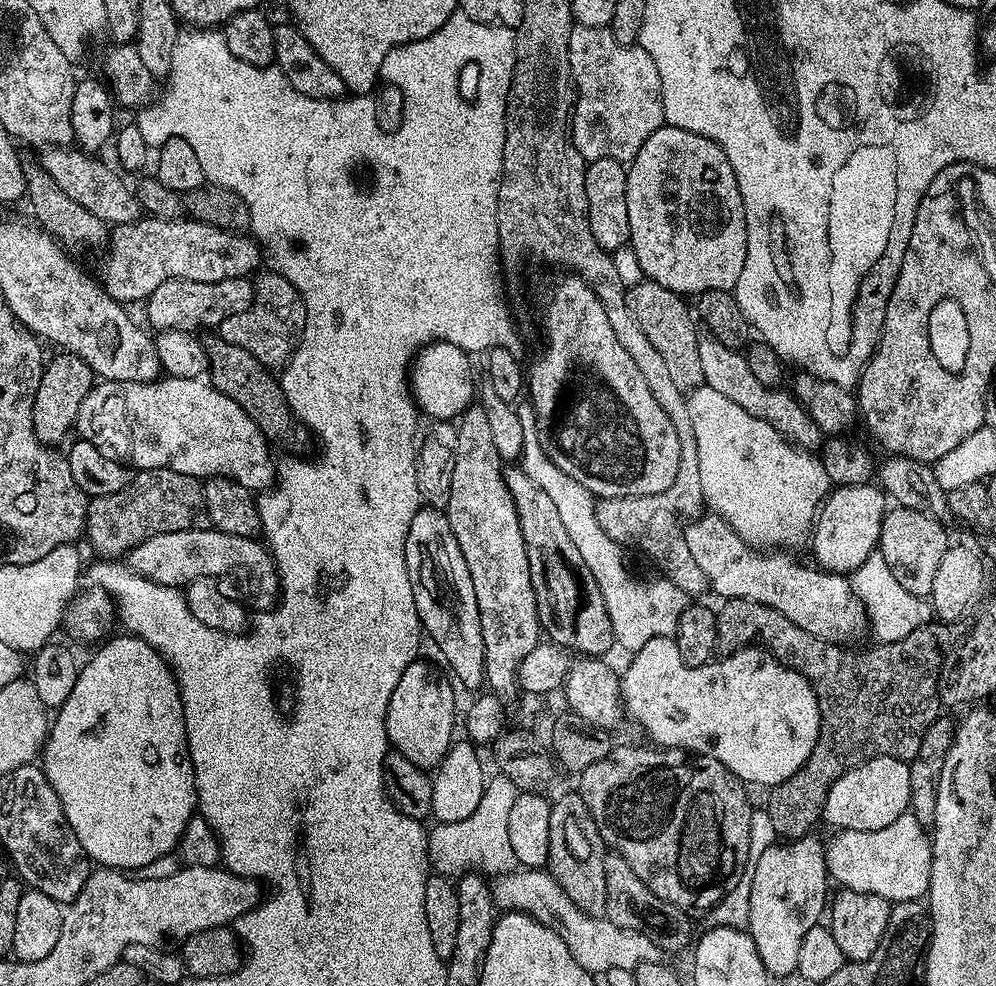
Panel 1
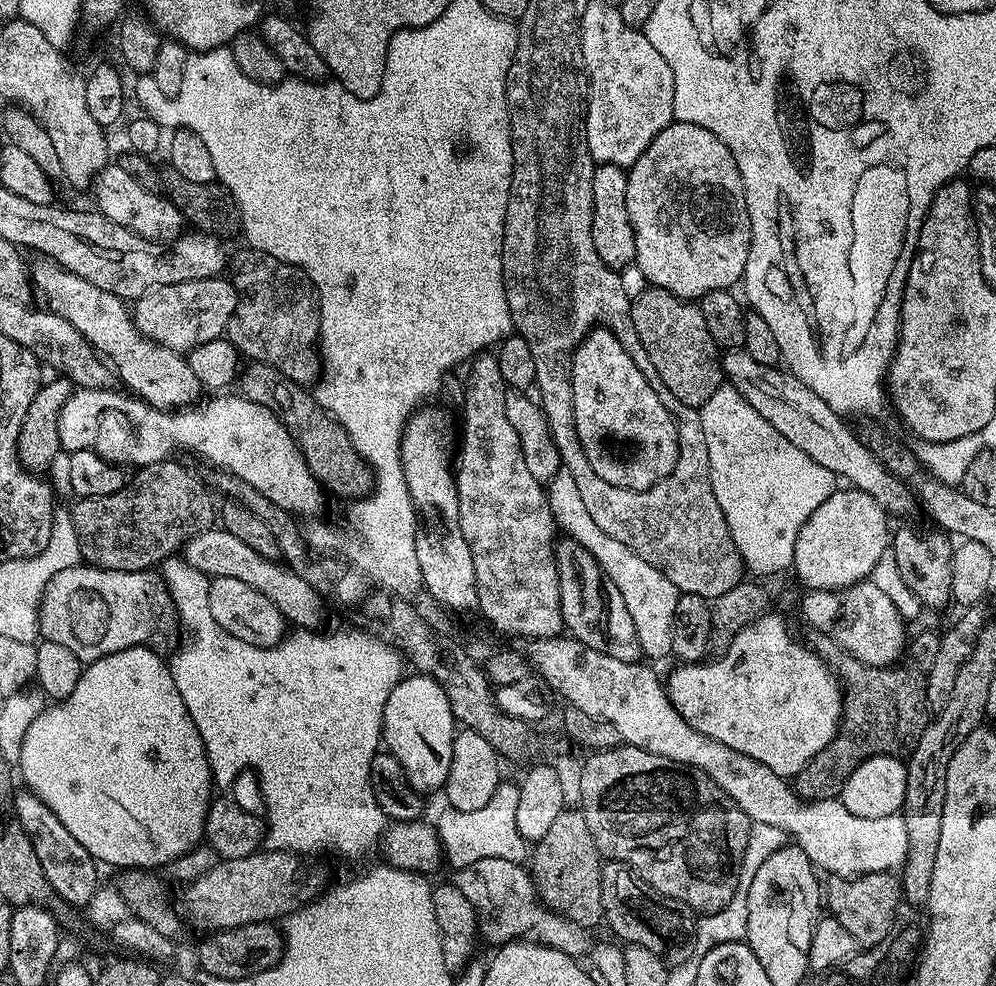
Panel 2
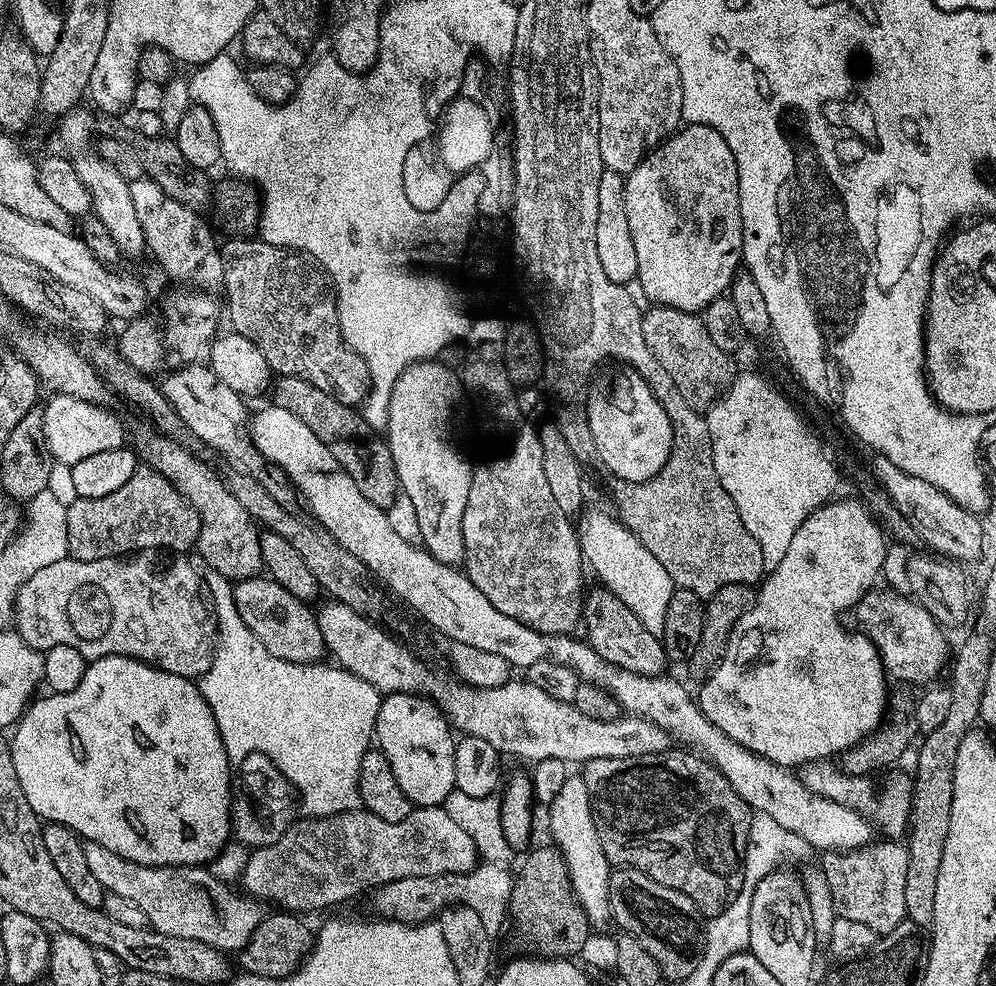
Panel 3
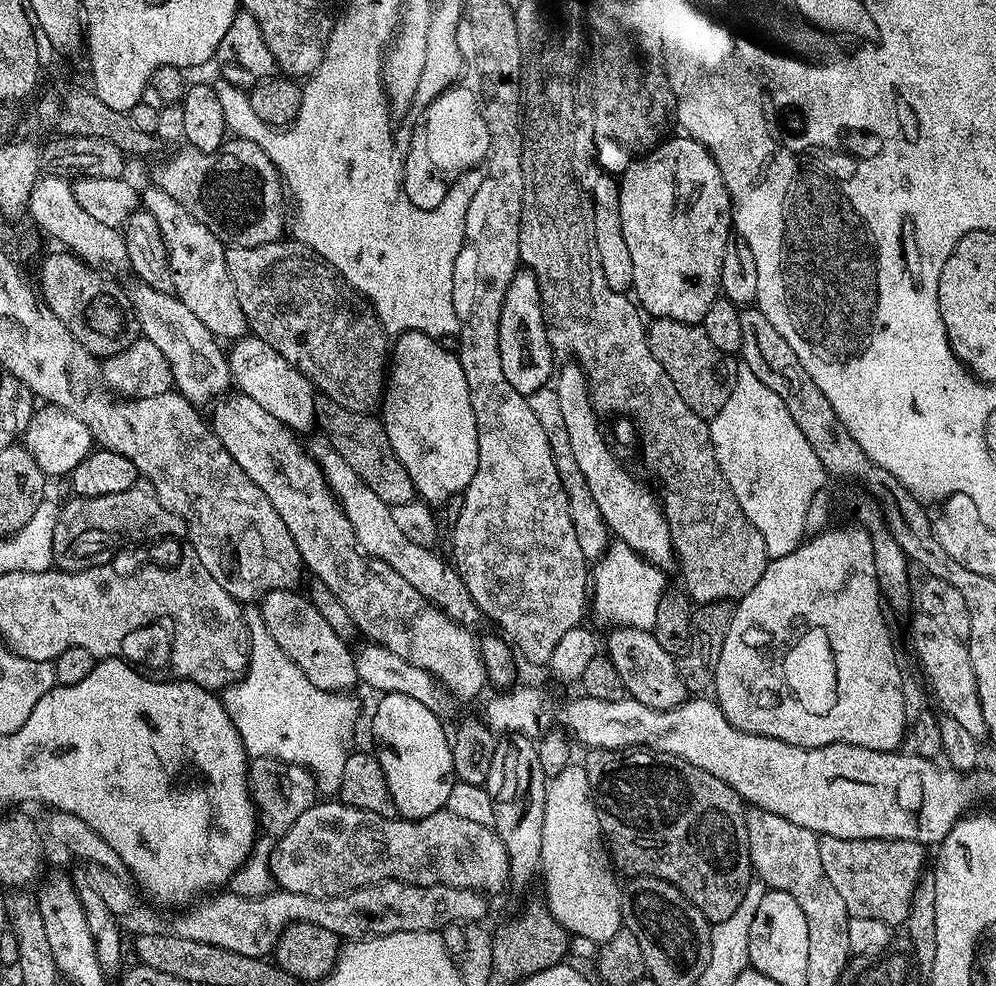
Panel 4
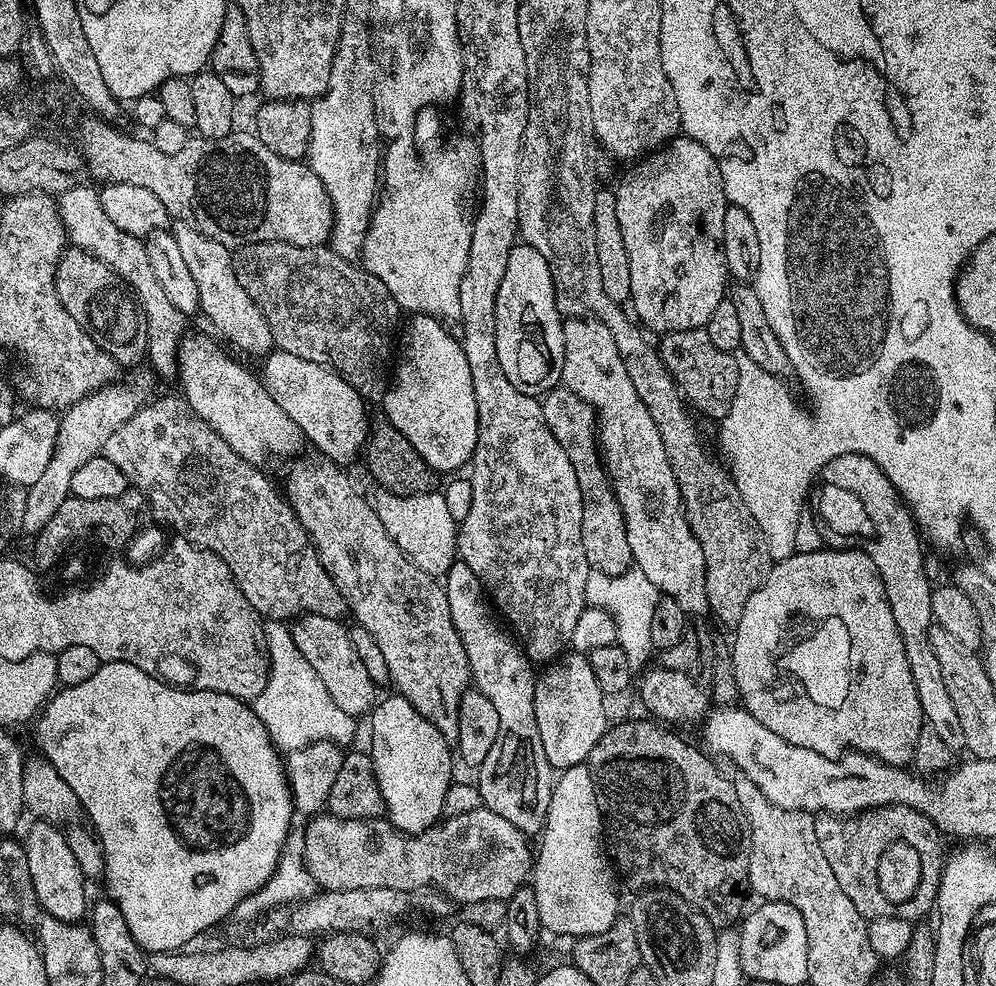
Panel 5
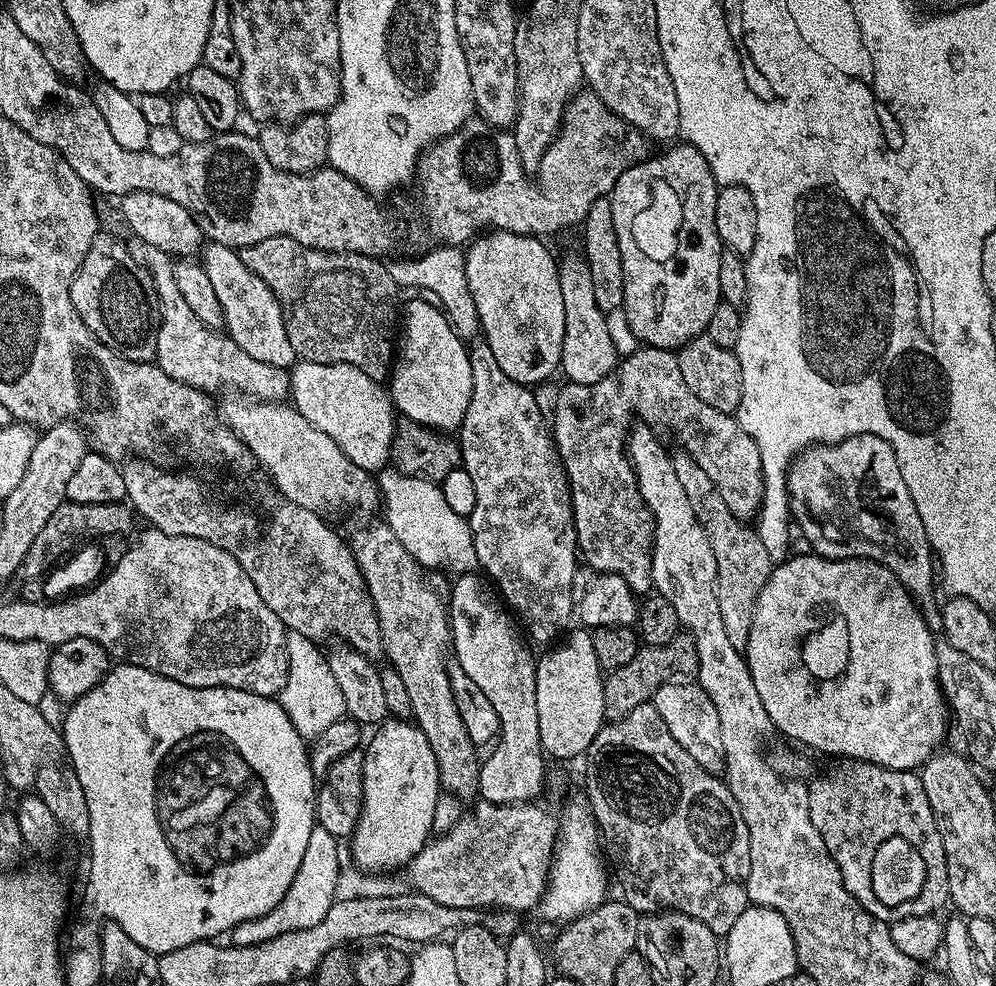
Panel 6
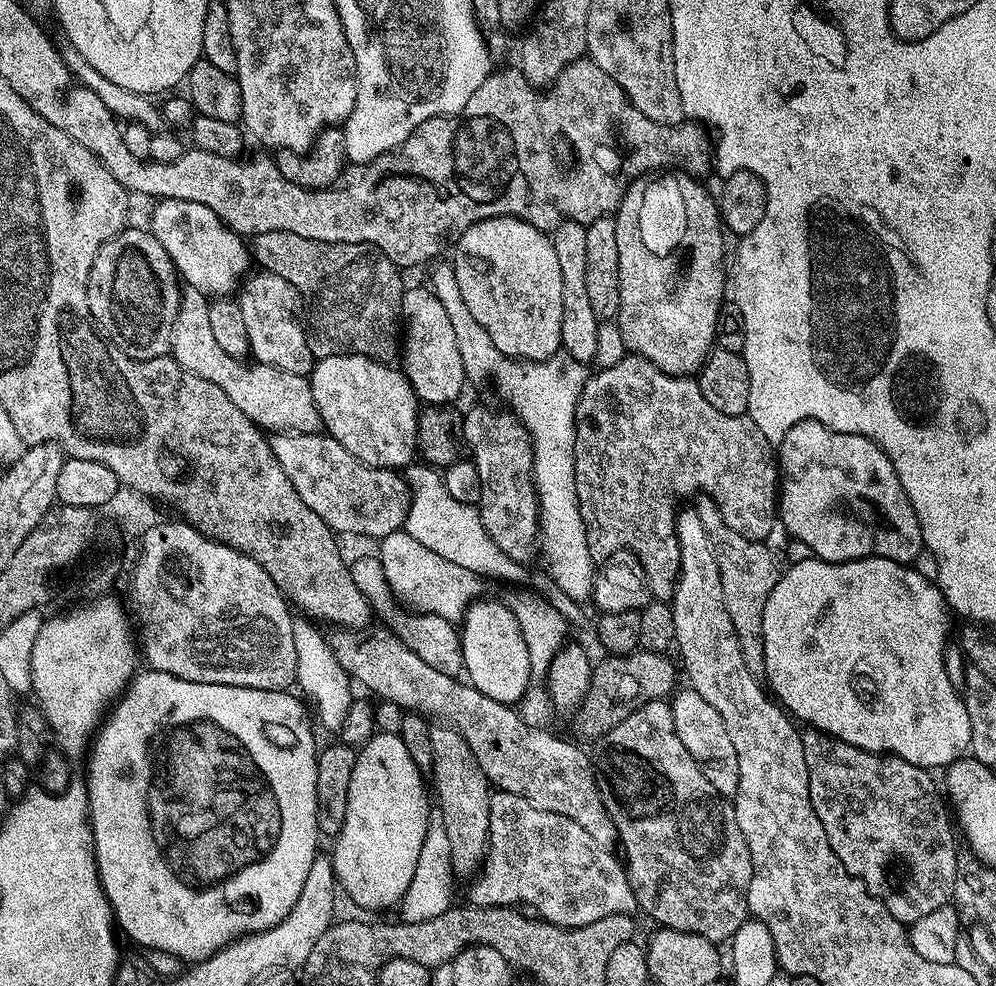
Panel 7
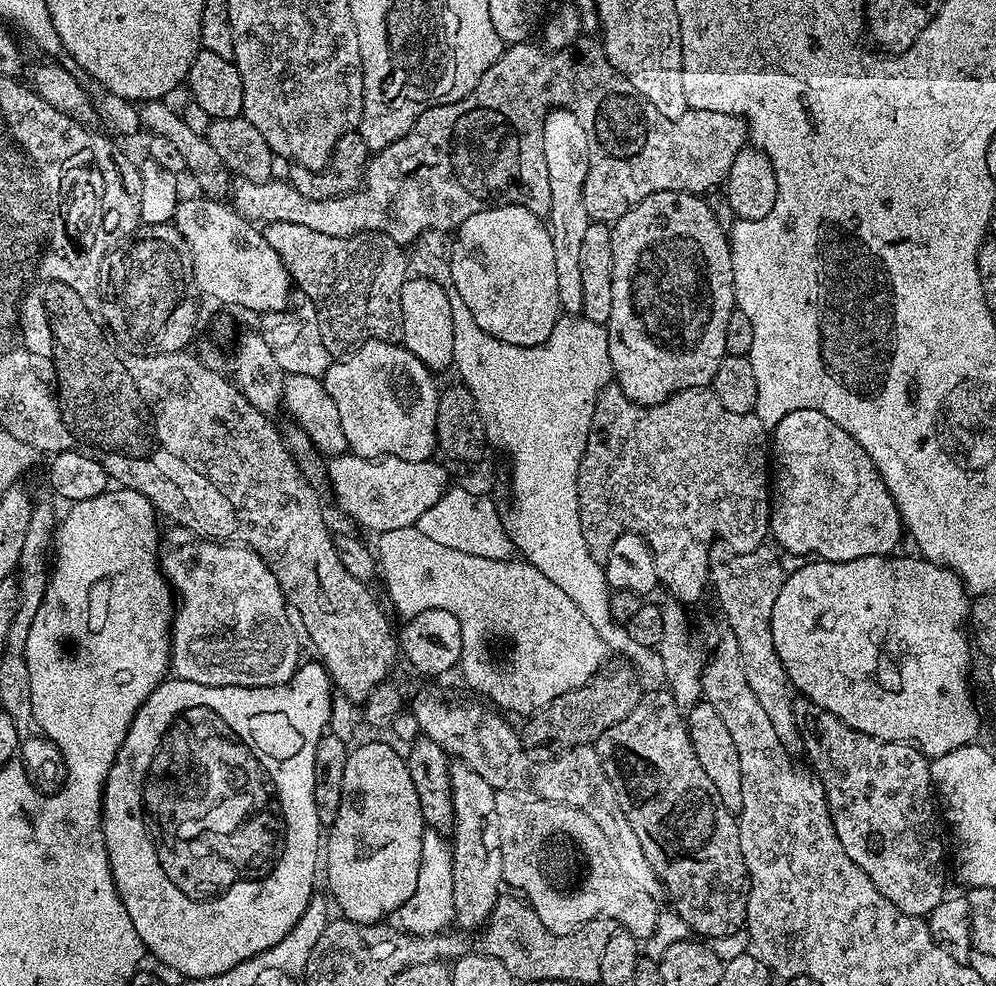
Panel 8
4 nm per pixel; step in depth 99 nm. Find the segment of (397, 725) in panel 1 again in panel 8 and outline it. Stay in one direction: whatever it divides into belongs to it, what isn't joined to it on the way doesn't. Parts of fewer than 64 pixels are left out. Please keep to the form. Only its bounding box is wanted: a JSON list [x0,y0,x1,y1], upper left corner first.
[326,740,425,924]

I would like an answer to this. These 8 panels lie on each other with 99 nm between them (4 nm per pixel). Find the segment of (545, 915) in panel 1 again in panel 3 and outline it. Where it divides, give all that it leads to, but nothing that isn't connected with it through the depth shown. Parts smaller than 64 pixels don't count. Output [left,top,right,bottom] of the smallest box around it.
[371,862,513,937]

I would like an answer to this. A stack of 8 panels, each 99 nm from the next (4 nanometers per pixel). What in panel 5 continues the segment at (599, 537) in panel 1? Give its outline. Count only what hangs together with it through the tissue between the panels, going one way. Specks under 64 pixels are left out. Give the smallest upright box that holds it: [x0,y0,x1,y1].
[586,566,661,670]

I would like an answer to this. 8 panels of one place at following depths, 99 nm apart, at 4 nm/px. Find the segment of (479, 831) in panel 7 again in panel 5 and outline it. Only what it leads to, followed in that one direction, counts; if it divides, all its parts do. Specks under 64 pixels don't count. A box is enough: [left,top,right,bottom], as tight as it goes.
[282,454,472,742]

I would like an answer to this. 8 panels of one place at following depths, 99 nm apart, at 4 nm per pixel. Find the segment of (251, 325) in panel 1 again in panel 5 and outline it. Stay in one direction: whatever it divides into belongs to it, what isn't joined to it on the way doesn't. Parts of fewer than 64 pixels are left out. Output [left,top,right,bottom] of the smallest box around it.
[232,240,402,402]

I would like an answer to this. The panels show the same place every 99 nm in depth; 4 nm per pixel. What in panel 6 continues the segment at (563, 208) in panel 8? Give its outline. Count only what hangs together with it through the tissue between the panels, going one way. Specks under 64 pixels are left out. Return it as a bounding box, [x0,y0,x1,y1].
[558,255,618,384]

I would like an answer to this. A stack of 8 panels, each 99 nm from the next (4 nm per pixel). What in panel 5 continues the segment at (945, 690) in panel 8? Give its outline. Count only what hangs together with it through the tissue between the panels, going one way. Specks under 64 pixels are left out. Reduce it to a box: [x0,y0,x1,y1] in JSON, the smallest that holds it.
[730,546,926,765]

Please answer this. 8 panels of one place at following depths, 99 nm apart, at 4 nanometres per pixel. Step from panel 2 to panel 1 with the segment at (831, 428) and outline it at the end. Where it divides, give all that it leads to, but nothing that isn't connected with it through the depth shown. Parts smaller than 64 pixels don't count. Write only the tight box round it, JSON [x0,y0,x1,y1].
[698,334,822,450]

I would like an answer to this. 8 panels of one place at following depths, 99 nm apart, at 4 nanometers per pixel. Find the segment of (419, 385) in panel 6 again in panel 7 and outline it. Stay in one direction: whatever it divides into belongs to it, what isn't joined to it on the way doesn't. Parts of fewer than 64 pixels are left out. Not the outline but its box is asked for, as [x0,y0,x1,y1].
[400,287,466,406]

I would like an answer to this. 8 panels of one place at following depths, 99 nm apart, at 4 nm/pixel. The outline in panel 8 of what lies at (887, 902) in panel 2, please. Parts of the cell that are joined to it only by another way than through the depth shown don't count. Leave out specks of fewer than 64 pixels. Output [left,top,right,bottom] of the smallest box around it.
[792,698,950,918]

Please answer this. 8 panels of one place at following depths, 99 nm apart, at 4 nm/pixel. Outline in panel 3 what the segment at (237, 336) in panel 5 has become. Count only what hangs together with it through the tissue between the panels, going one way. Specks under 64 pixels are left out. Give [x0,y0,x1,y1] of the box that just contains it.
[128,178,224,290]

